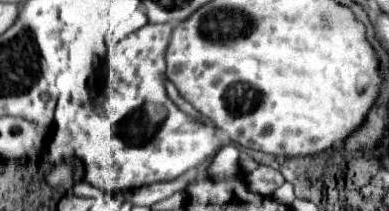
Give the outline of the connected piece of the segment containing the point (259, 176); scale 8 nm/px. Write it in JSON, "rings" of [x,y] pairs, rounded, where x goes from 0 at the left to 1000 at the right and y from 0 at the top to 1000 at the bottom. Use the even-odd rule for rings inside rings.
{"rings":[[[668,782],[653,810],[632,820],[638,896],[668,924],[699,924],[730,858],[735,848],[720,810],[710,810],[704,791],[684,791],[684,782]]]}

